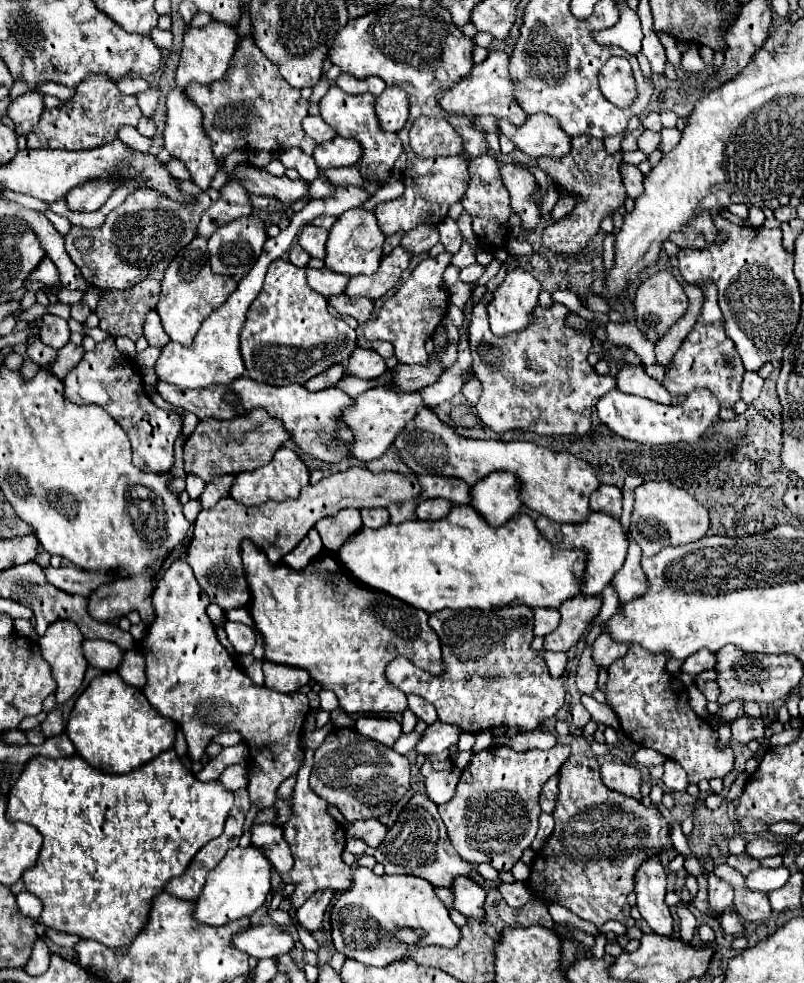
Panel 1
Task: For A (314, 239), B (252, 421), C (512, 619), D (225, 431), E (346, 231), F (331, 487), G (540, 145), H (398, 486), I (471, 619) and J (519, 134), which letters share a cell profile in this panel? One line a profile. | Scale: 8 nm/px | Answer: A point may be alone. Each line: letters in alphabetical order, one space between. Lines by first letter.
A
B D
C I
E
F H
G J

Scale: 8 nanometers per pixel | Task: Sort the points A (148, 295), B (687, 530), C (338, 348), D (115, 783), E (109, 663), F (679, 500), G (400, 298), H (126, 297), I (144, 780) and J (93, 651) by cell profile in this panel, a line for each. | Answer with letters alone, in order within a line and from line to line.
A H
B F
C
D I
E J
G

